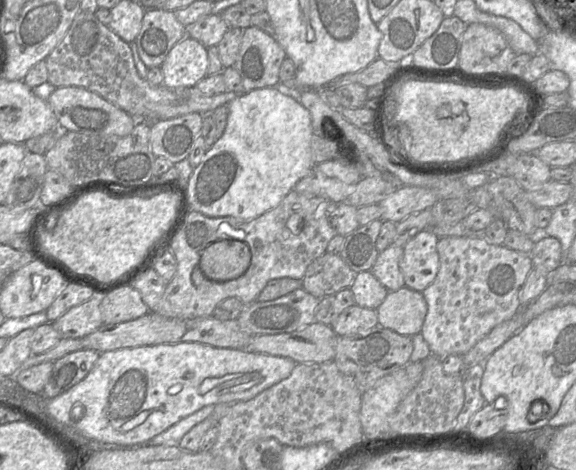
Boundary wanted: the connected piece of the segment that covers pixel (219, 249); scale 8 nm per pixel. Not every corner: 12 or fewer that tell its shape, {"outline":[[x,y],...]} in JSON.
{"outline":[[221,240],[202,251],[207,279],[241,277],[250,263],[245,242]]}

